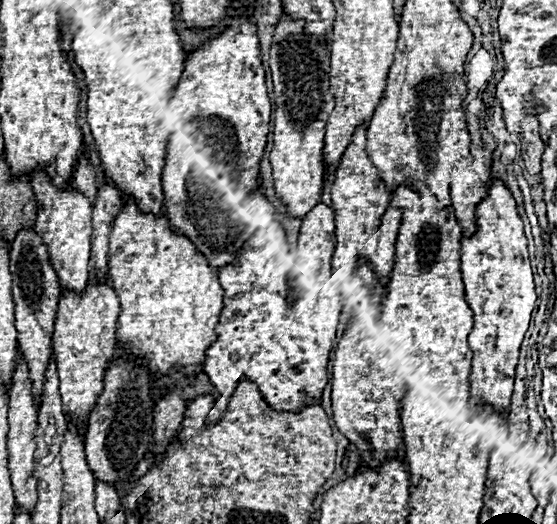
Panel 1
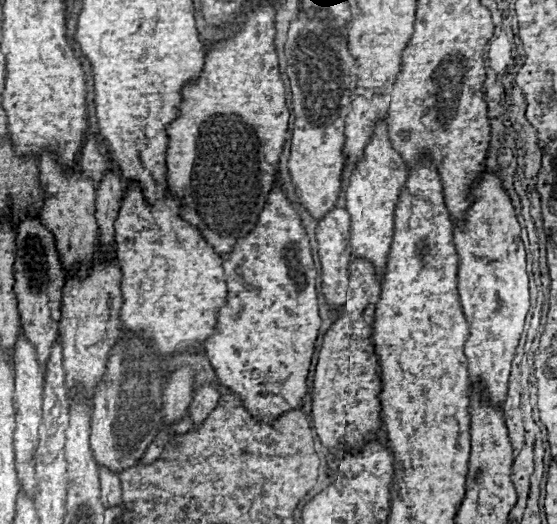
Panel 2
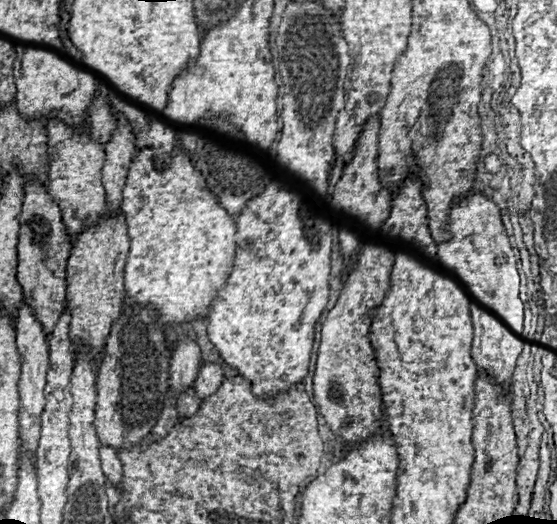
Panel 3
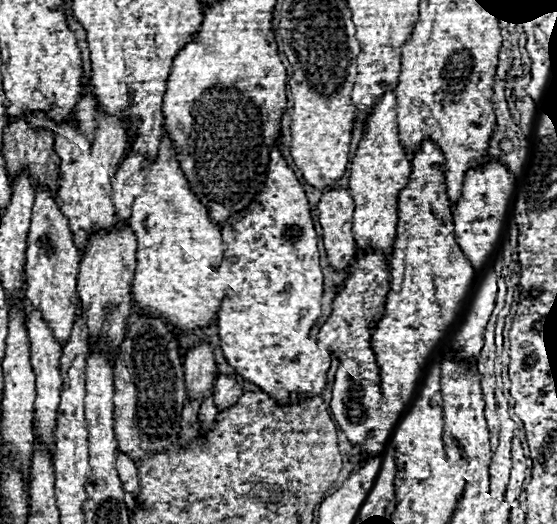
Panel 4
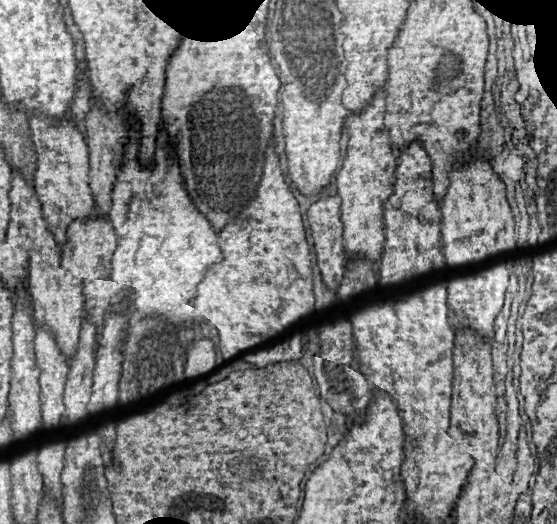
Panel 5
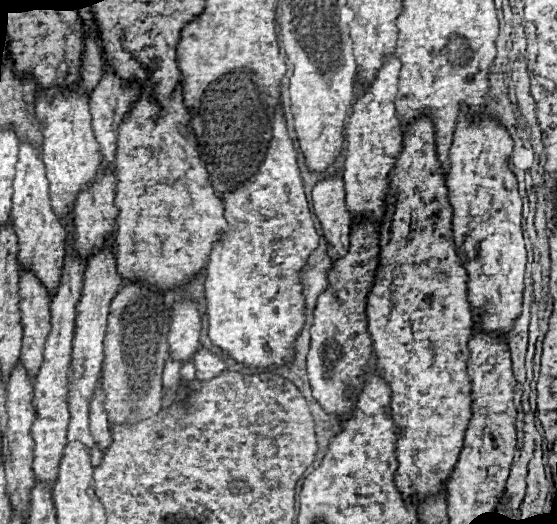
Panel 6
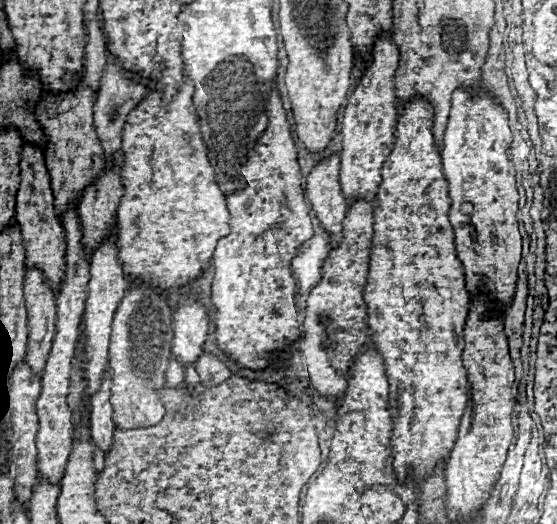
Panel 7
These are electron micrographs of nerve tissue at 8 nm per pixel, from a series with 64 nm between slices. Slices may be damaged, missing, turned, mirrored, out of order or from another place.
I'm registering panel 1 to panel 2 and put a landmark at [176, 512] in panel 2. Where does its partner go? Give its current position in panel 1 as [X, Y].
[194, 497]

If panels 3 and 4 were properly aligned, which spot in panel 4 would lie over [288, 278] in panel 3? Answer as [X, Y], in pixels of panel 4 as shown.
[278, 290]

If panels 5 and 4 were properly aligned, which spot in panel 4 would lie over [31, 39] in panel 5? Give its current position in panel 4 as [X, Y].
[34, 33]

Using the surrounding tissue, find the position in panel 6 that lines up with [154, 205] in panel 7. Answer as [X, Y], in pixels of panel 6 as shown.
[150, 196]

